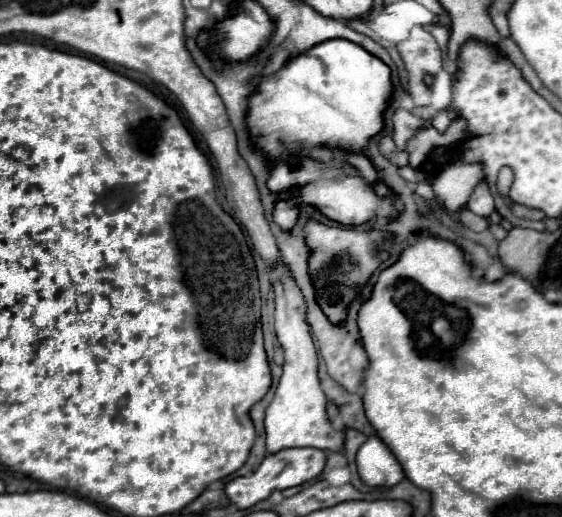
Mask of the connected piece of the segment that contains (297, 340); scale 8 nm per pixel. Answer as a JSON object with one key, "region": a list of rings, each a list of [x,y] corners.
{"region":[[[282,267],[284,275],[274,277],[272,285],[276,291],[276,337],[284,349],[284,365],[282,377],[276,389],[276,395],[266,409],[264,429],[266,429],[266,449],[268,453],[276,453],[286,447],[316,447],[336,451],[342,447],[344,435],[336,431],[326,417],[326,397],[320,389],[318,381],[318,355],[310,337],[310,327],[302,311],[306,309],[304,299],[290,277],[288,267]]]}

